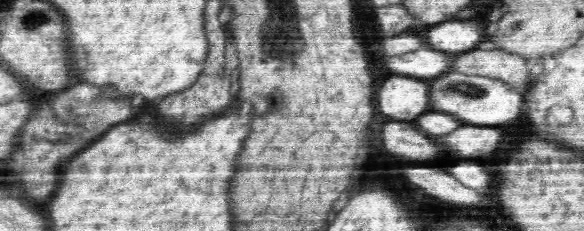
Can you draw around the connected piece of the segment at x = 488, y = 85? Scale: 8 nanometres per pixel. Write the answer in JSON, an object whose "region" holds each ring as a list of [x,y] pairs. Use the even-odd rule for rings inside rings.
{"region":[[[444,73],[427,79],[426,85],[430,87],[428,95],[432,95],[430,109],[452,113],[452,116],[470,125],[498,125],[522,115],[524,95],[514,88],[510,89],[510,85],[502,80],[465,73]]]}

